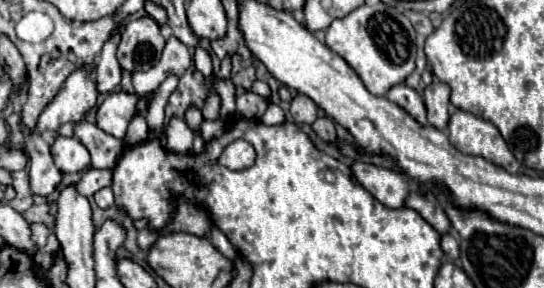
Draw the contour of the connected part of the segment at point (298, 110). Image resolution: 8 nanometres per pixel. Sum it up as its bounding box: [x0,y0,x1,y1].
[290,94,318,124]

